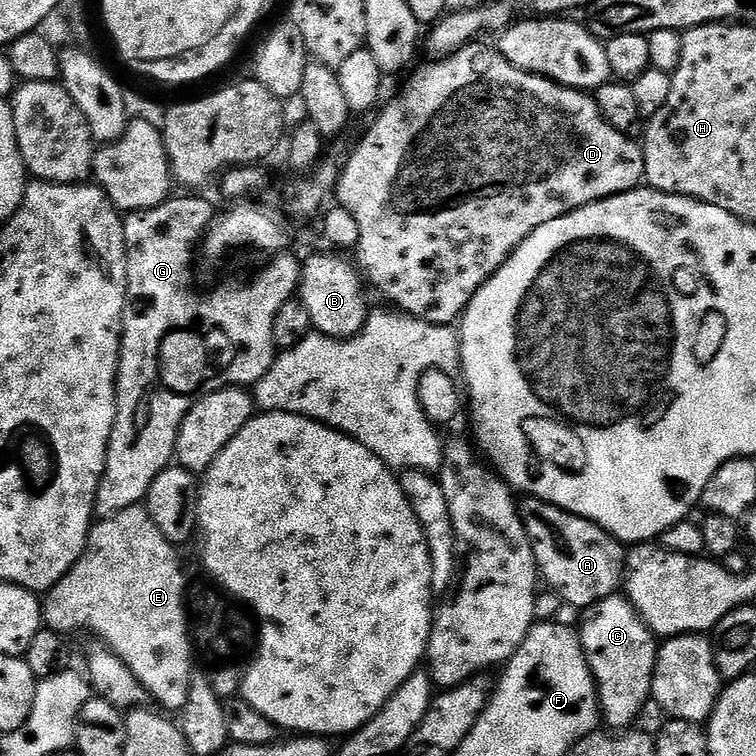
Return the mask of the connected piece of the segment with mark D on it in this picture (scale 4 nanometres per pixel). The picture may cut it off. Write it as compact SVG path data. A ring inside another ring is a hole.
M481 42L464 44L451 54L441 55L433 64L424 64L408 80L408 89L396 96L380 112L380 117L368 128L368 133L360 140L360 145L352 152L352 157L339 169L334 189L339 207L346 208L357 220L358 230L362 230L364 246L374 246L374 252L394 252L404 244L410 254L410 278L418 280L418 304L414 306L411 319L425 325L452 326L463 316L472 295L486 281L493 279L500 269L509 263L514 249L538 226L546 226L554 218L564 216L575 208L617 196L620 192L632 192L645 183L644 149L636 144L627 132L619 132L607 121L595 99L587 91L555 84L547 76L535 76L518 70L502 58L495 47L487 48Z

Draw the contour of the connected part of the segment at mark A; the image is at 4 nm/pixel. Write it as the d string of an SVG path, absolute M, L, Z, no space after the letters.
M524 498L519 501L518 511L524 521L524 529L532 543L532 553L536 559L539 575L565 600L577 610L590 607L607 596L617 595L626 575L626 548L621 541L611 537L599 524L592 520L583 520L573 512L562 510L553 504L546 504L535 498Z

